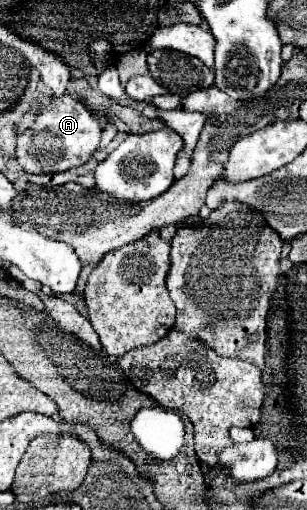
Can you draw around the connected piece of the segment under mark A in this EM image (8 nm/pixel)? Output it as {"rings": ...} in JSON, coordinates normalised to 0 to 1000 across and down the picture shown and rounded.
{"rings":[[[238,188],[173,192],[121,227],[114,247],[81,255],[55,275],[55,318],[94,341],[205,337],[270,325],[329,278],[329,247],[309,227]]]}

